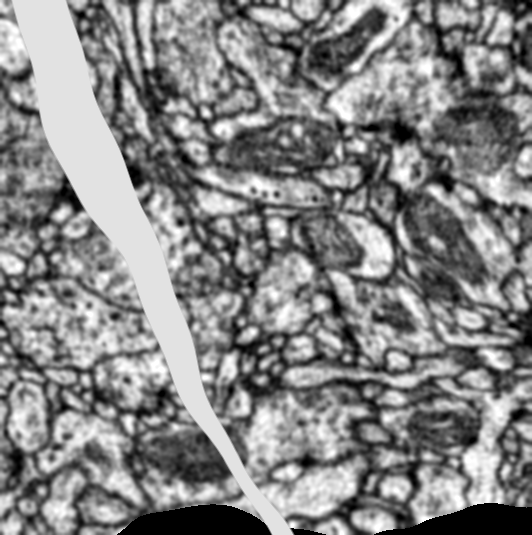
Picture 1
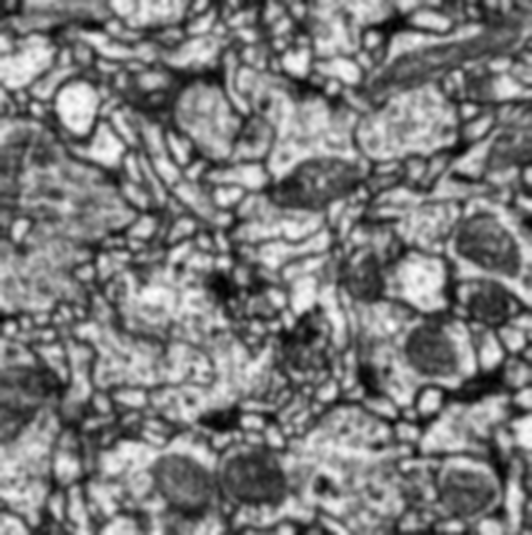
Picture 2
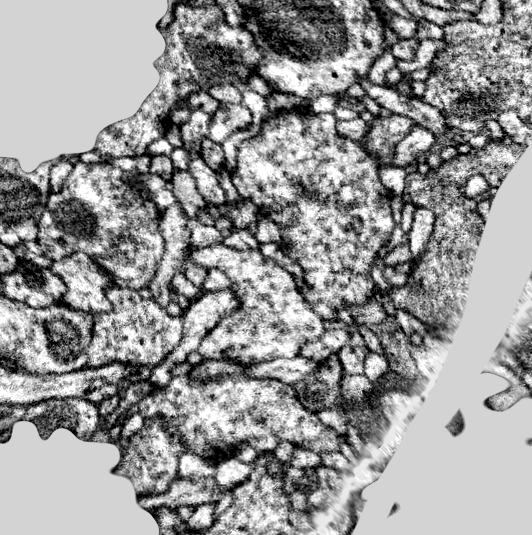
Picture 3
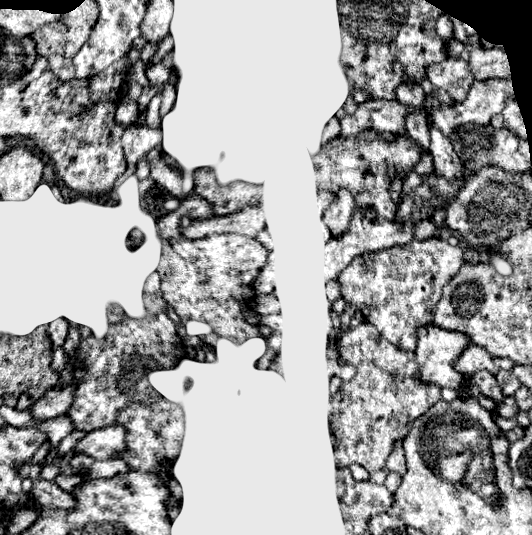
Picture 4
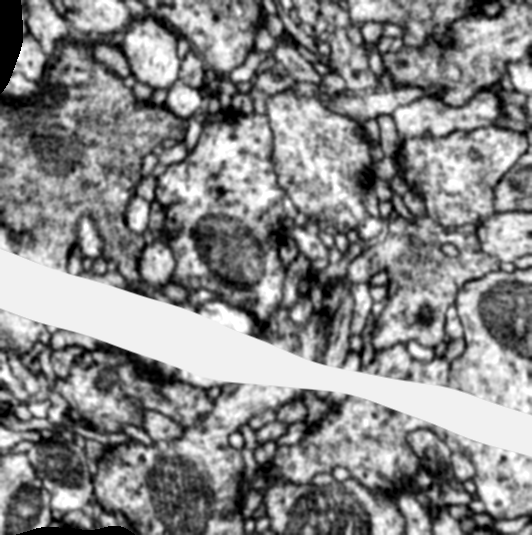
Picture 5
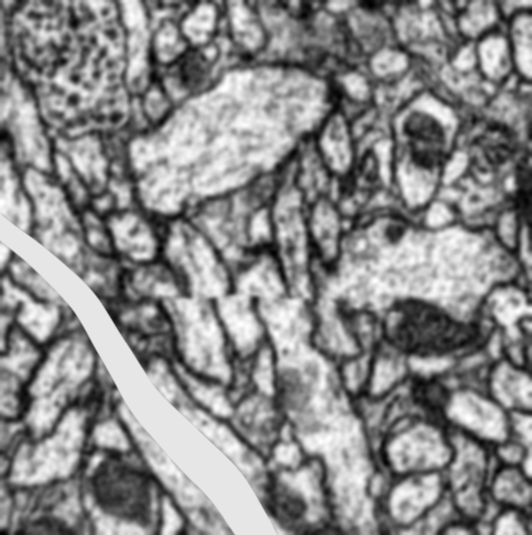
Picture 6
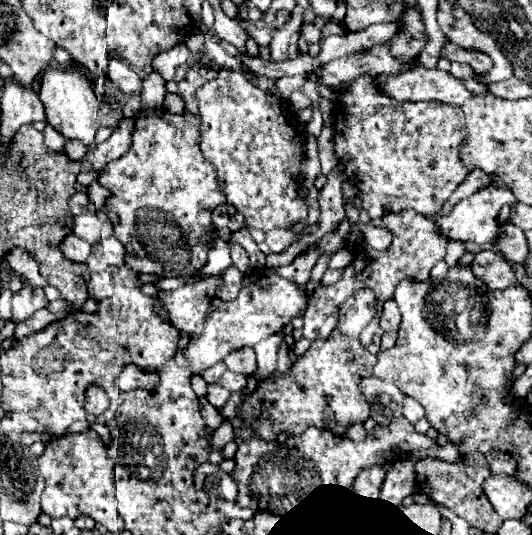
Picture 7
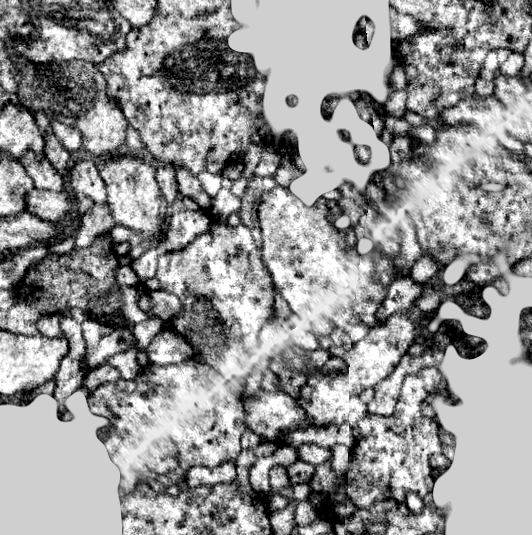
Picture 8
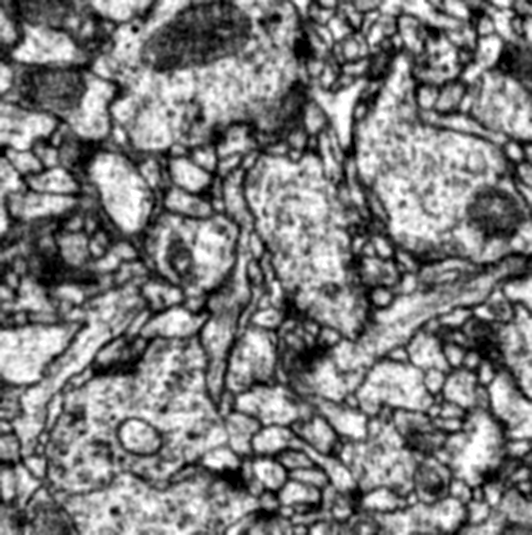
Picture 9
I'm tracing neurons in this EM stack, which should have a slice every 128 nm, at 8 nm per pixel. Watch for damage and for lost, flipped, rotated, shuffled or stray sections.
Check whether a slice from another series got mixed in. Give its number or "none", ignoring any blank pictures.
6

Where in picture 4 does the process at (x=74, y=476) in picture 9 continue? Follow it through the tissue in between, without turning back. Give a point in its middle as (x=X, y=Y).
(x=12, y=450)

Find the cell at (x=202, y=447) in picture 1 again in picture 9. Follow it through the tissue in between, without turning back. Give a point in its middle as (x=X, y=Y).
(x=385, y=459)

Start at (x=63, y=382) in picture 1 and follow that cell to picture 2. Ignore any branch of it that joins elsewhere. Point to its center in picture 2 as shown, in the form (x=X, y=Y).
(x=131, y=398)

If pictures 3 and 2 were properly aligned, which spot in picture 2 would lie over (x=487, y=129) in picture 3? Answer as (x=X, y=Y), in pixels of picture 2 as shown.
(x=17, y=349)

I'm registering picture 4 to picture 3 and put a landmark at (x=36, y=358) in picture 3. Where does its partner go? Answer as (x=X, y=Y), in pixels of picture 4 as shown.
(x=491, y=297)

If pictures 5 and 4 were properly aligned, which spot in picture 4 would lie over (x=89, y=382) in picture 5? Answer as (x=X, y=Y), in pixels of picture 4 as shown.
(x=0, y=470)

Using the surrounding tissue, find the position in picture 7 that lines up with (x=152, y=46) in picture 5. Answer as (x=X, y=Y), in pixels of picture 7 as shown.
(x=64, y=80)

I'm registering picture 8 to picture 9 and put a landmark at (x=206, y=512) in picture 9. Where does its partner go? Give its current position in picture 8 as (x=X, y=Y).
(x=219, y=530)

